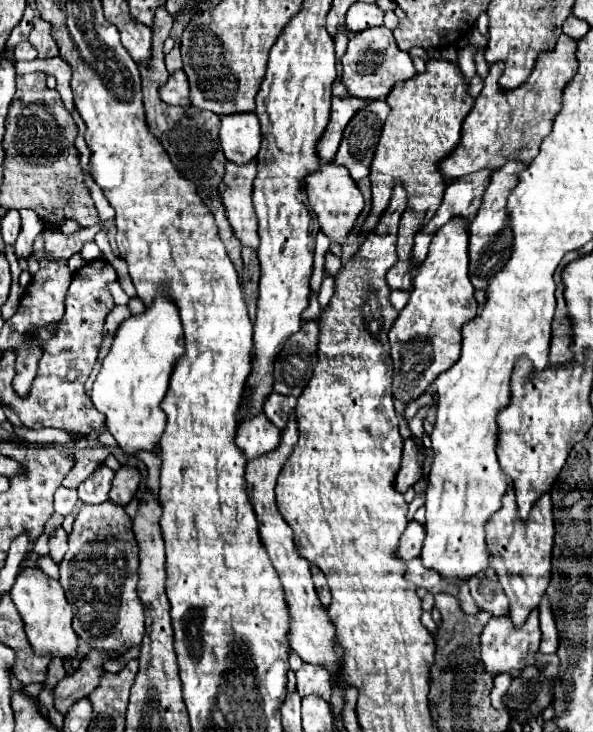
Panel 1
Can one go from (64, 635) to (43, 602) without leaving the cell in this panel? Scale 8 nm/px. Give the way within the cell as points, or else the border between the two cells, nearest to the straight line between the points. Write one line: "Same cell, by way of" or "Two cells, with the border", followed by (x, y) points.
Same cell, by way of (44, 631)

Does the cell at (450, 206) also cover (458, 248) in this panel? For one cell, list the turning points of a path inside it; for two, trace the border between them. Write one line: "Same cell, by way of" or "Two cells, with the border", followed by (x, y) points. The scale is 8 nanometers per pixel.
Two cells, with the border (416, 267), (420, 266), (420, 263), (423, 263), (424, 259), (426, 259), (430, 243), (436, 231), (439, 231), (451, 218), (464, 218), (469, 222)

